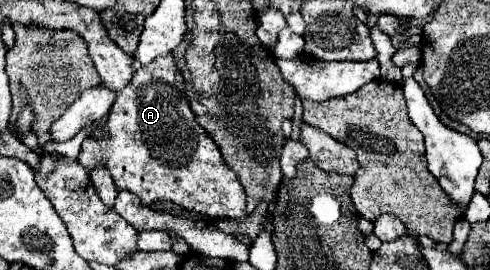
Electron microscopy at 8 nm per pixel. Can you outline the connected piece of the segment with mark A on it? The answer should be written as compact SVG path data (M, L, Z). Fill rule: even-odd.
M161 56L157 62L139 68L129 84L117 94L107 120L109 138L93 140L87 138L83 142L79 164L83 164L89 172L93 166L105 166L117 188L125 188L141 198L145 206L151 206L155 200L167 200L183 210L203 214L207 218L229 218L229 220L245 220L245 190L235 172L225 164L219 146L213 138L195 122L193 110L187 104L185 92L179 92L183 86L183 74L177 68L173 56Z

